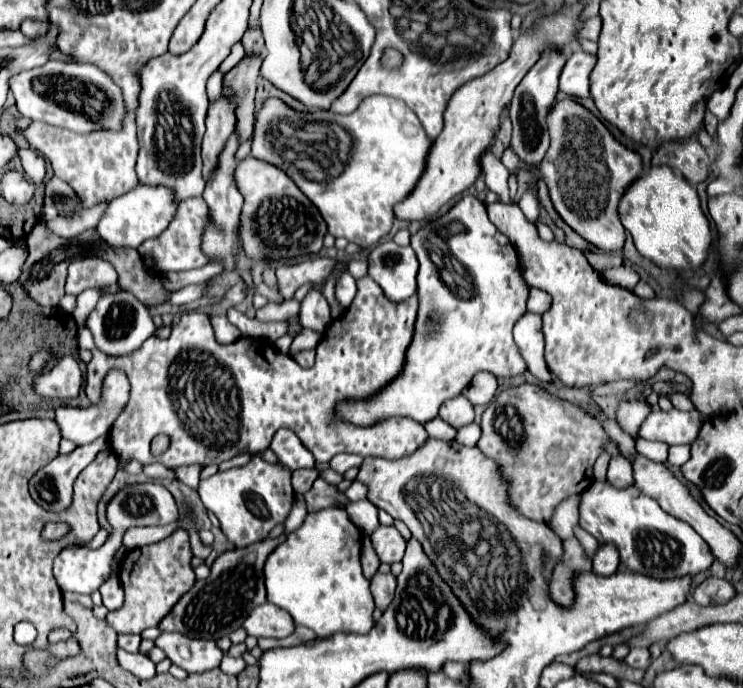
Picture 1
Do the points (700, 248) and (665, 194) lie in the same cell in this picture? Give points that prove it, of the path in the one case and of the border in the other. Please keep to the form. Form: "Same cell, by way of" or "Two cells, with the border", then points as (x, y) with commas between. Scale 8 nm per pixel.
Same cell, by way of (678, 207)

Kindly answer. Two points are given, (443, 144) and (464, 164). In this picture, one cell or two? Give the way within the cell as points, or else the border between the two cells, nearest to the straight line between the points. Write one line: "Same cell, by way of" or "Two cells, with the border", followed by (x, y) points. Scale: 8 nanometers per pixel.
Same cell, by way of (451, 160)

